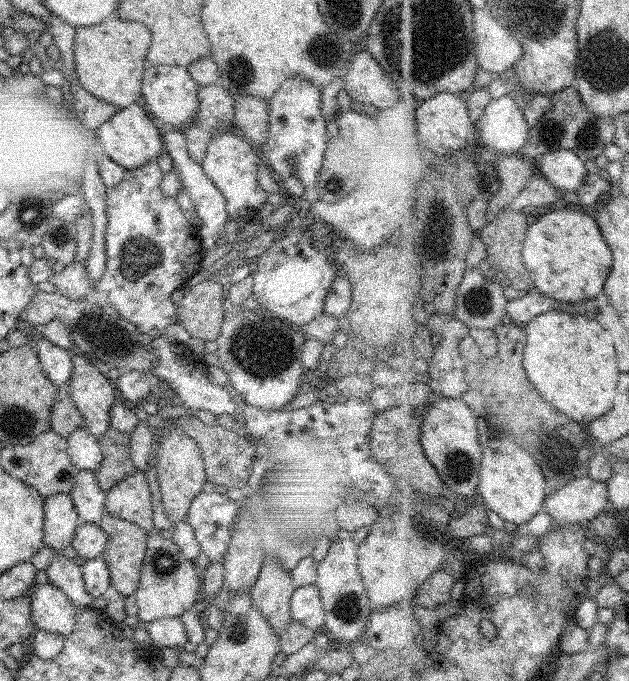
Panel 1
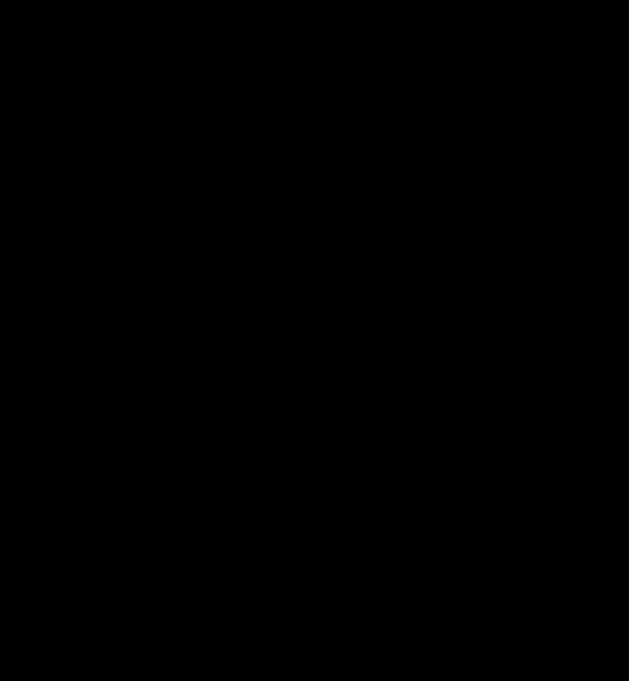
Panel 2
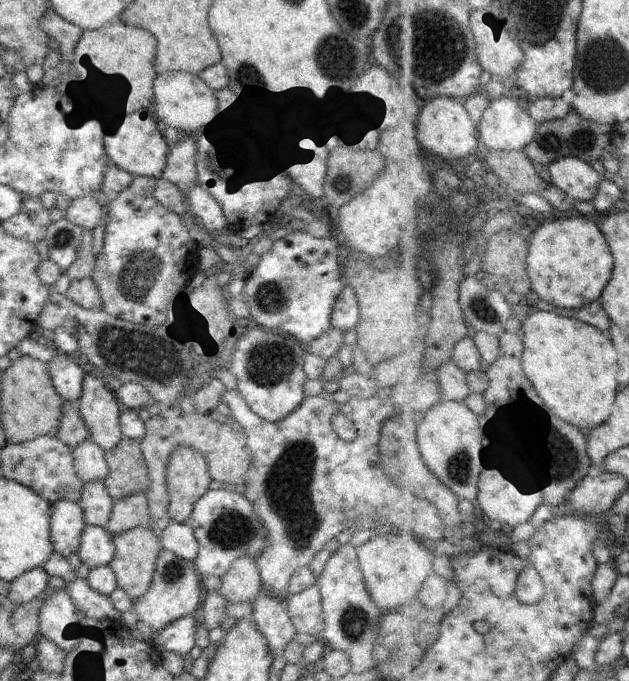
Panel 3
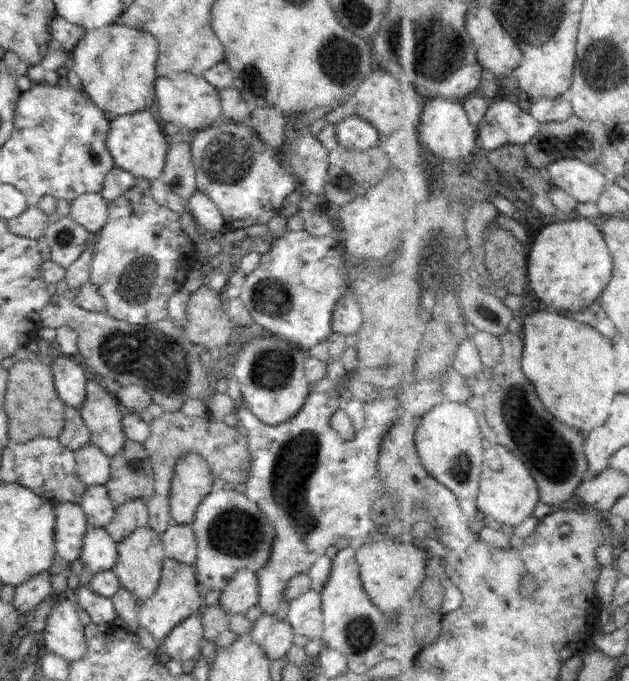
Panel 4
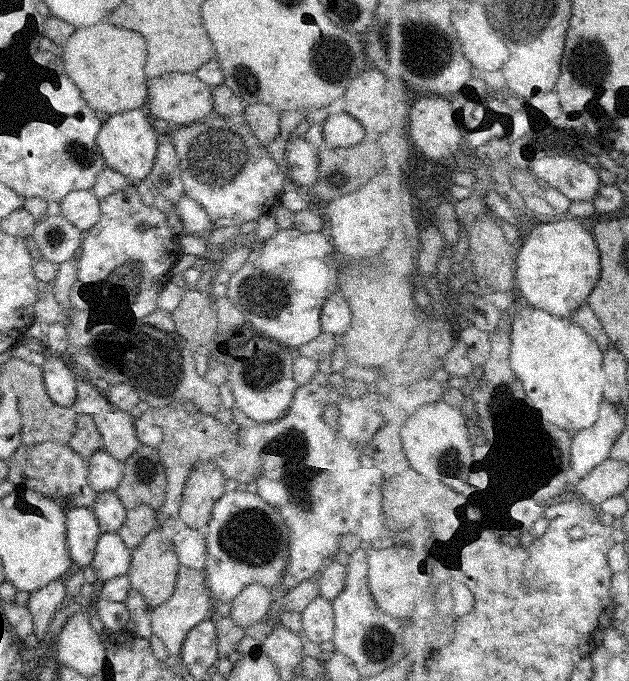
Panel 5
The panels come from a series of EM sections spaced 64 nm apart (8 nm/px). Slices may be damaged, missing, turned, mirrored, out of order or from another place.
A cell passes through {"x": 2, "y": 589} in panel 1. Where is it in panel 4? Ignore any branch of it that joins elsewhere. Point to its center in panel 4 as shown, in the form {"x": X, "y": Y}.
{"x": 35, "y": 590}

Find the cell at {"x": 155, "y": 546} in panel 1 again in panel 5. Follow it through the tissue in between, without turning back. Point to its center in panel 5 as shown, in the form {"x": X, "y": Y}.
{"x": 190, "y": 603}

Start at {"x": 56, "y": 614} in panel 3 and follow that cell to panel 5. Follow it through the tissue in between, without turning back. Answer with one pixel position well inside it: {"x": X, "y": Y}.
{"x": 80, "y": 647}

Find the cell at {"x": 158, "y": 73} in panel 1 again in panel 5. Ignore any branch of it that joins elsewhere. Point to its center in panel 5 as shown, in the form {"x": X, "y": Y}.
{"x": 184, "y": 99}

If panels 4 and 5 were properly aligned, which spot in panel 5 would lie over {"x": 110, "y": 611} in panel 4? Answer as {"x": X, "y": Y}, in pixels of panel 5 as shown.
{"x": 121, "y": 614}

